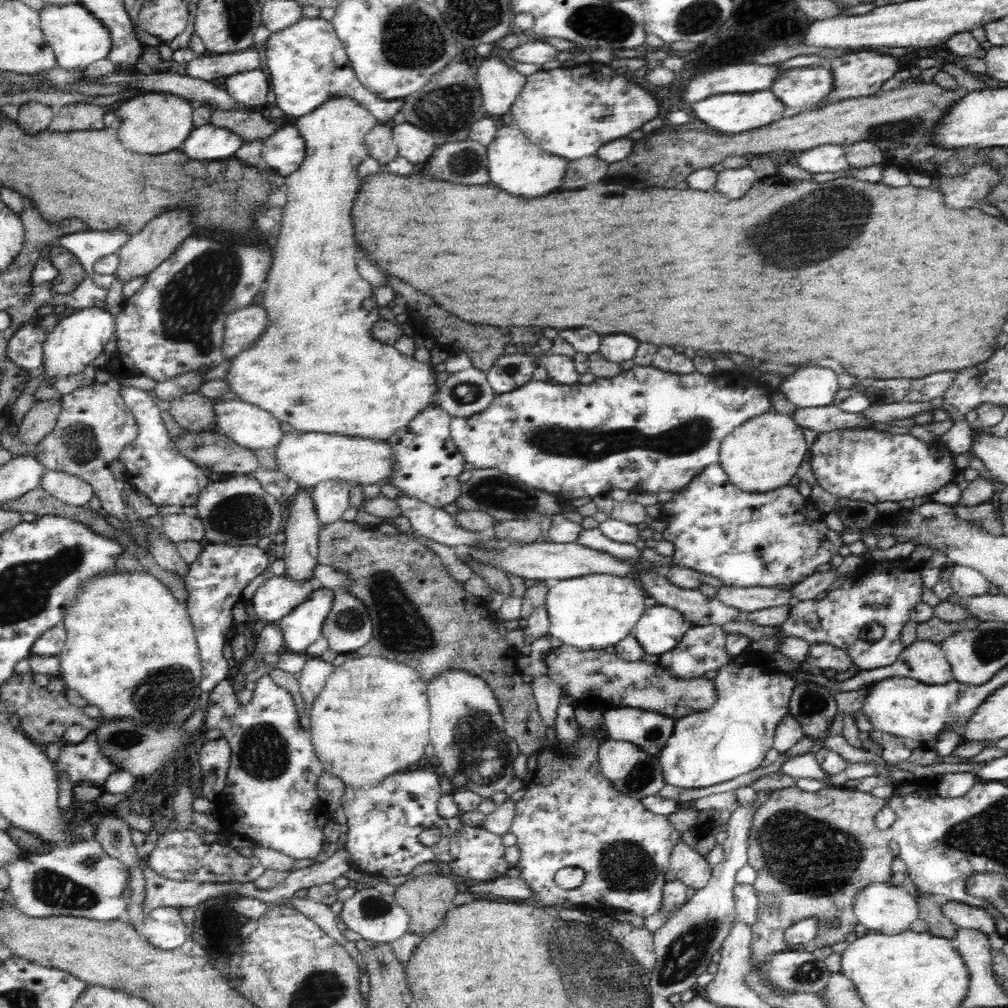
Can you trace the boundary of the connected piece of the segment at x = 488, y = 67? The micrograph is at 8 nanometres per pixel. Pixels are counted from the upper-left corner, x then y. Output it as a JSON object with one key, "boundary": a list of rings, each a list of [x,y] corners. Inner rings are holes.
{"boundary":[[[494,54],[480,60],[476,79],[483,97],[484,112],[493,118],[508,118],[514,100],[525,85],[526,77]]]}

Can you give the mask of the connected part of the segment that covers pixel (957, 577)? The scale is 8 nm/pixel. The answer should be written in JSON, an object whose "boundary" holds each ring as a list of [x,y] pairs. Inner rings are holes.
{"boundary":[[[952,566],[945,576],[953,593],[962,597],[987,594],[991,583],[978,570],[965,566]]]}

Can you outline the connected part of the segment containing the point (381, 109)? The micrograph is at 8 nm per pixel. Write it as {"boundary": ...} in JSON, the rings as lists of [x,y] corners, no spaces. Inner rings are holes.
{"boundary":[[[302,17],[284,30],[273,32],[263,50],[263,64],[270,71],[270,86],[276,93],[277,107],[290,117],[304,116],[320,109],[331,99],[347,97],[368,110],[376,121],[386,125],[392,123],[392,118],[404,106],[406,99],[380,98],[359,81],[333,24],[323,17]]]}

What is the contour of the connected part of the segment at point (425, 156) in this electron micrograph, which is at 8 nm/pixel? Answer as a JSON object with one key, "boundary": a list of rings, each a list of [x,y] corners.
{"boundary":[[[392,124],[392,130],[398,154],[410,162],[427,162],[437,149],[432,134],[414,124]]]}

